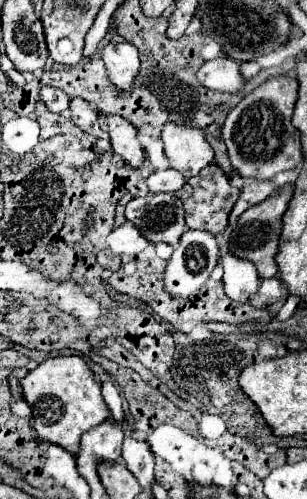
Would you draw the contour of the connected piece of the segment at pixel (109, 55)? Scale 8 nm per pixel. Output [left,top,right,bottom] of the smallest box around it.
[101,43,140,91]

